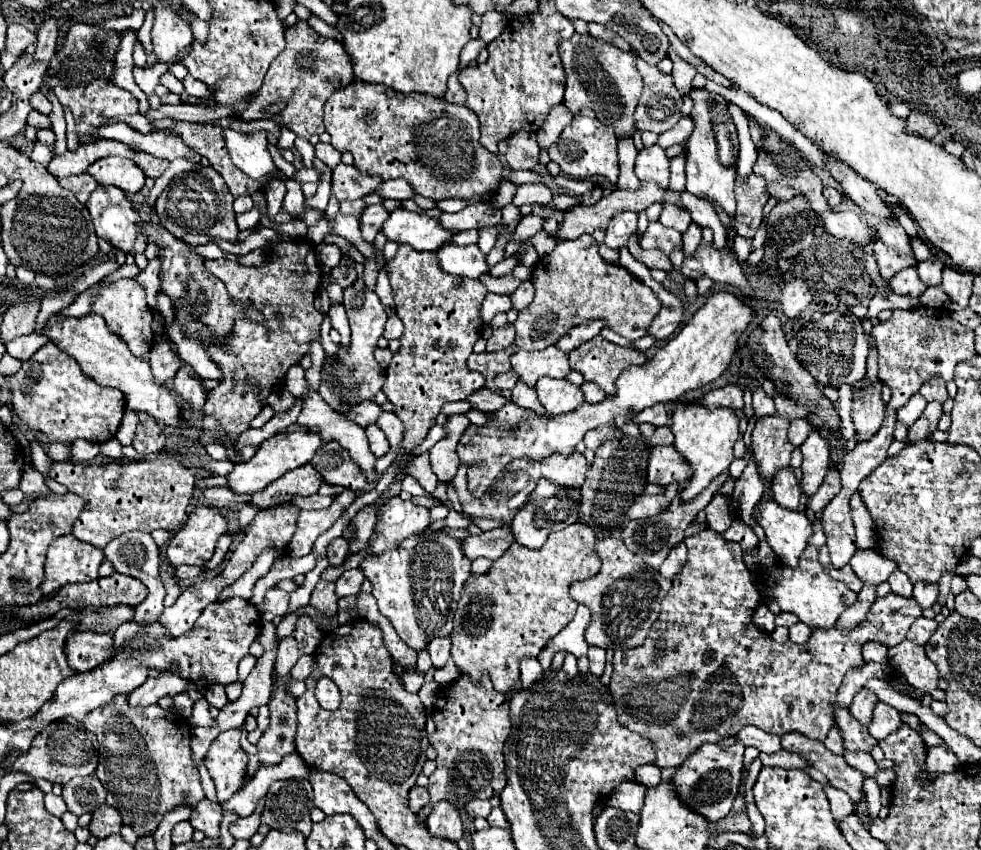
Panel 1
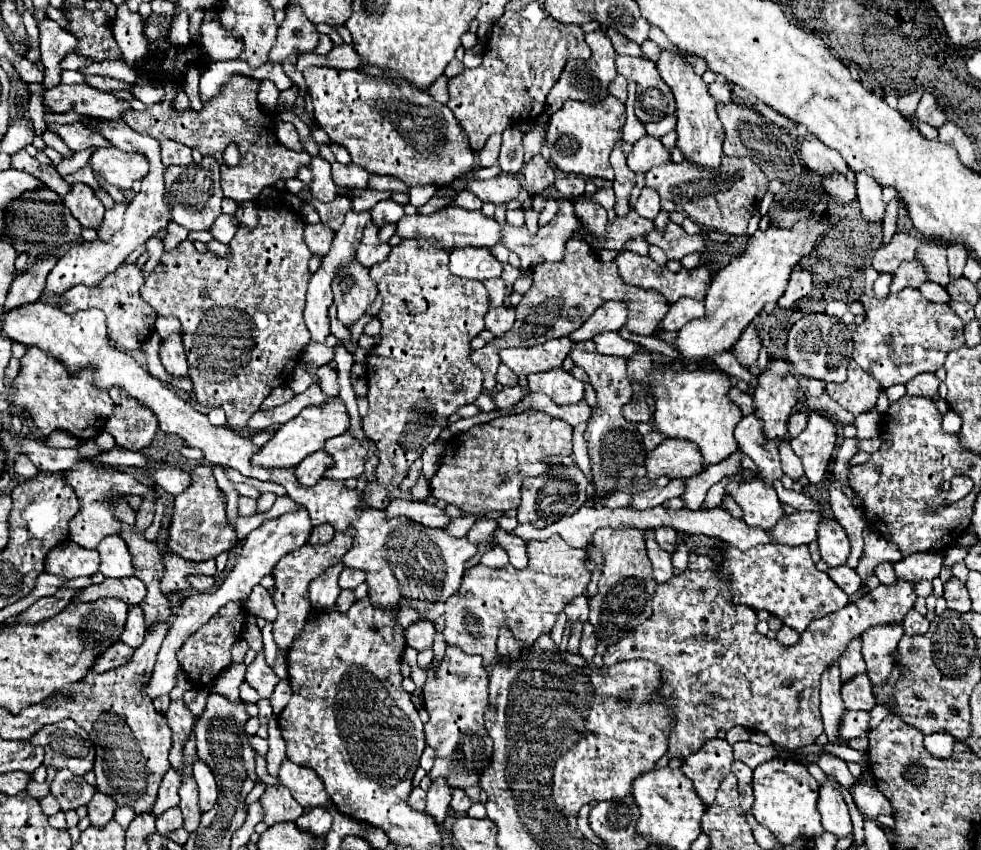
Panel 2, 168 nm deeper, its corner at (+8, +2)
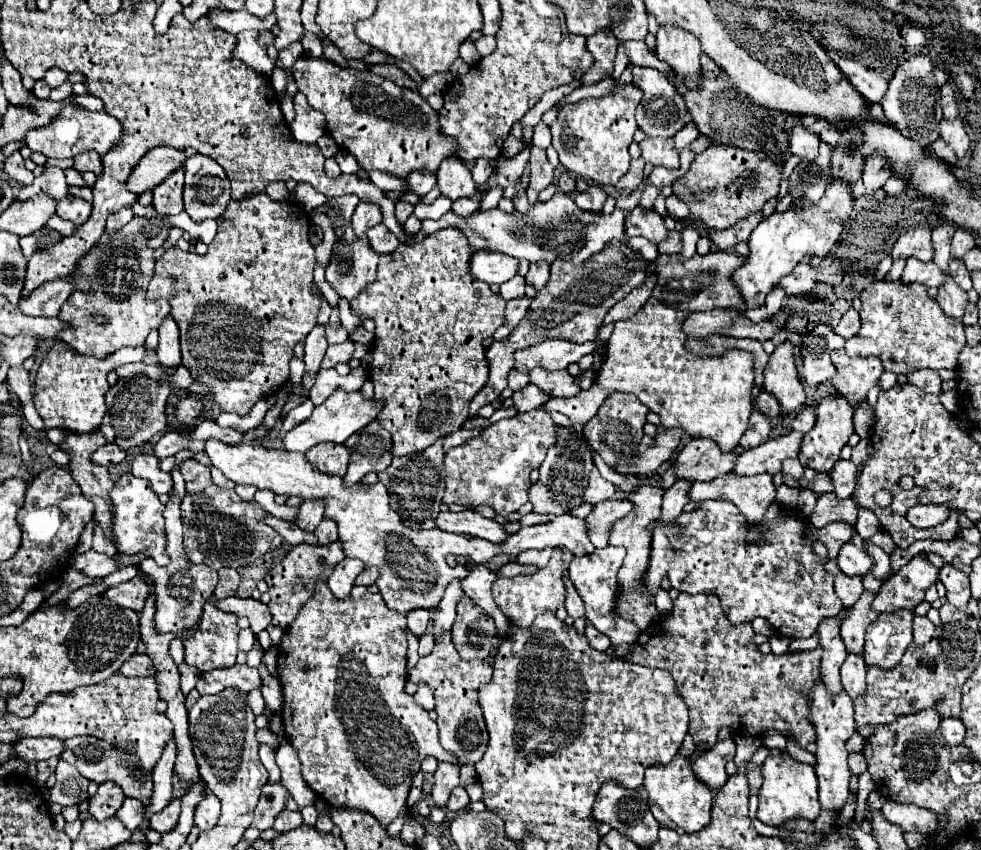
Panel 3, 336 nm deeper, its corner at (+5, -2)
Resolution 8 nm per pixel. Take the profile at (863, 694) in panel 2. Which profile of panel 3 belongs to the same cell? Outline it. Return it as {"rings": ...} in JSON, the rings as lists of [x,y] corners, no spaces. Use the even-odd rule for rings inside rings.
{"rings":[[[848,654],[848,658],[842,664],[840,672],[842,672],[842,686],[844,686],[846,694],[854,702],[856,698],[860,698],[866,692],[866,672],[868,672],[868,666],[866,666],[862,656]]]}

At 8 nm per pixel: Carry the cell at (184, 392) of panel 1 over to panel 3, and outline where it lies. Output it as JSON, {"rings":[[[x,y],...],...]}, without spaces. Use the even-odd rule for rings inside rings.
{"rings":[[[168,316],[160,326],[160,342],[158,342],[156,354],[158,354],[158,364],[166,370],[178,368],[182,364],[180,334],[172,316]]]}

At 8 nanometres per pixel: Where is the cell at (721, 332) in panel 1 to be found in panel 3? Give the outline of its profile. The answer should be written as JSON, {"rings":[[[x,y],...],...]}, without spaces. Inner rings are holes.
{"rings":[[[834,180],[828,184],[826,194],[822,196],[822,200],[818,204],[806,204],[806,208],[802,212],[794,212],[794,208],[790,206],[786,212],[774,212],[772,216],[762,220],[750,234],[748,258],[732,274],[732,282],[738,288],[740,296],[744,298],[746,308],[764,306],[766,296],[804,258],[826,256],[832,250],[832,246],[840,240],[840,234],[844,230],[844,224],[846,224],[850,212],[852,212],[850,188],[844,182]]]}

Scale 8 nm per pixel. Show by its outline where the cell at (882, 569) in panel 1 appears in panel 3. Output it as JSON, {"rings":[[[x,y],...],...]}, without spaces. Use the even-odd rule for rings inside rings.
{"rings":[[[838,460],[834,468],[830,470],[830,478],[834,484],[834,492],[840,500],[850,498],[854,492],[854,480],[856,480],[856,466],[850,460]]]}

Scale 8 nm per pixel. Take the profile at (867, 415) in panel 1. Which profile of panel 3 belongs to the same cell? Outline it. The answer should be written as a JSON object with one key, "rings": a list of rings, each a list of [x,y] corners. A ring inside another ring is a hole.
{"rings":[[[834,350],[832,362],[838,368],[832,386],[850,402],[850,406],[864,404],[868,390],[880,382],[884,372],[878,358],[850,358],[844,350]]]}

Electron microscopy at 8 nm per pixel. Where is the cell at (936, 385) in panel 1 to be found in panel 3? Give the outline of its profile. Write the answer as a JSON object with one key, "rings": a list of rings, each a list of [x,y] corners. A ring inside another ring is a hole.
{"rings":[[[916,370],[916,372],[908,374],[908,382],[926,390],[928,394],[940,394],[942,392],[940,374],[934,370]]]}

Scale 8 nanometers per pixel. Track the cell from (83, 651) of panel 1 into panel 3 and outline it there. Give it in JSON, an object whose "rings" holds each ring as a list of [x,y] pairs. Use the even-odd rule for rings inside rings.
{"rings":[[[134,654],[122,664],[122,670],[118,672],[124,676],[154,676],[154,666],[146,654]]]}

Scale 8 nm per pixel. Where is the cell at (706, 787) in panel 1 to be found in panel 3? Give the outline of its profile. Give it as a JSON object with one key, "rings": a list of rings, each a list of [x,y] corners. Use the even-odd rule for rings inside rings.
{"rings":[[[724,740],[724,742],[718,742],[714,748],[702,752],[692,764],[694,776],[700,782],[704,782],[712,792],[718,792],[720,786],[728,780],[724,766],[726,762],[734,760],[734,750],[736,750],[734,740]]]}

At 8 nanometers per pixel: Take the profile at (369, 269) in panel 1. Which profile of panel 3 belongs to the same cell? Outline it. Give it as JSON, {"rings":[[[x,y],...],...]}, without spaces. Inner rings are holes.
{"rings":[[[378,224],[374,228],[370,228],[366,232],[368,240],[370,240],[370,248],[382,256],[382,254],[392,254],[398,248],[398,238],[394,238],[394,234],[390,234],[390,230],[386,230],[384,224]]]}

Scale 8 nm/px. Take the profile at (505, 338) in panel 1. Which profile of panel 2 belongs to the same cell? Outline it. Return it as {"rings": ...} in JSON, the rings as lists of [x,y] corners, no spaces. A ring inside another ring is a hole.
{"rings":[[[493,308],[487,312],[487,318],[485,318],[485,324],[487,324],[487,330],[491,330],[495,336],[499,334],[505,334],[513,328],[513,322],[515,322],[515,308]]]}

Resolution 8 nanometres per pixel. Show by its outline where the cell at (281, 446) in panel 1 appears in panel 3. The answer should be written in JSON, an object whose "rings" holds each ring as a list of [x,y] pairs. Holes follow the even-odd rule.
{"rings":[[[336,390],[324,404],[316,406],[312,416],[308,420],[304,420],[302,424],[294,426],[282,440],[284,450],[288,452],[300,452],[306,454],[310,448],[314,448],[320,442],[334,442],[334,444],[342,444],[346,442],[346,438],[350,438],[354,432],[362,430],[364,426],[368,426],[374,416],[378,414],[380,404],[376,400],[364,400],[360,392],[342,392]]]}

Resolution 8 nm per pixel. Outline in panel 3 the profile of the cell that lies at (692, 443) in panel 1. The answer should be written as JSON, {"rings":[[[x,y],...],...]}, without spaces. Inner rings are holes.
{"rings":[[[650,298],[630,320],[620,320],[614,324],[614,332],[608,340],[608,348],[606,348],[606,360],[598,372],[598,380],[594,382],[594,386],[590,390],[582,390],[578,396],[574,398],[550,398],[544,408],[546,410],[556,410],[562,412],[566,416],[572,418],[572,422],[576,424],[586,424],[598,410],[598,406],[602,404],[602,400],[610,394],[610,392],[630,392],[634,396],[638,396],[644,406],[648,406],[648,410],[656,412],[662,420],[664,428],[672,428],[678,426],[680,430],[684,430],[684,434],[688,436],[702,436],[702,438],[710,438],[718,444],[718,448],[722,452],[730,452],[738,446],[740,436],[746,432],[748,426],[748,418],[752,412],[752,386],[754,386],[754,356],[750,352],[744,350],[728,350],[724,356],[720,358],[700,358],[688,350],[684,350],[684,340],[688,338],[682,332],[682,318],[686,318],[688,314],[674,310],[670,306],[664,306],[662,302],[658,302],[656,298]]]}

